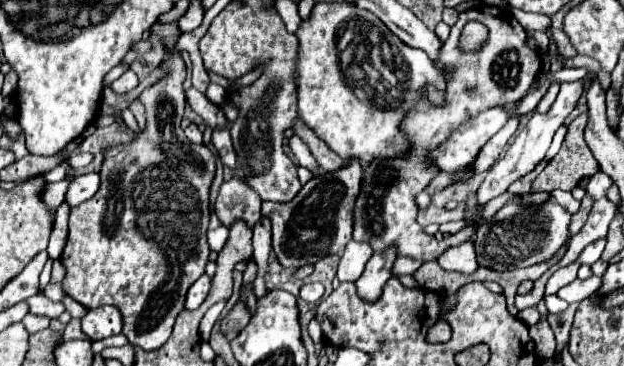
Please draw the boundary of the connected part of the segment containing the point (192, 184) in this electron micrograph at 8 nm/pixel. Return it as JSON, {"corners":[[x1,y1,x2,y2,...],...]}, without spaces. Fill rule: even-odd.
{"corners":[[158,20,158,22,154,22,152,34,156,34,162,40,162,44,166,48,166,60,162,60,160,66,158,66,164,72,164,76,156,84,146,88,138,98,146,108,146,130,136,138,136,142,130,142,126,146,116,146,116,148,108,150,106,162,104,162,102,172,100,172,102,186,100,186,98,194,94,194,94,198,90,198,90,200,86,200,86,202,82,202,82,204,72,208,72,212,70,212,70,234,68,234,66,248,64,248,62,256,60,256,60,262,66,268,66,276,64,276,64,282,62,282,64,292,68,296,72,296,76,302,84,304,86,308,98,308,100,304,114,304,116,308,120,308,120,312,124,316,124,330,122,332,126,334,130,344,142,346,144,350,156,350,170,338,174,320,184,308,184,298,186,298,188,288,196,282,196,278,200,278,204,274,204,266,206,266,208,254,210,254,210,248,208,248,208,242,206,242,206,230,208,230,208,224,210,224,210,186,212,186,212,180,214,180,214,174,216,174,214,154,204,144,190,144,188,138,184,136,184,130,180,128,180,120,182,120,184,106,186,106,186,94,184,94,186,64,182,60,182,54,178,50,174,50,174,48,176,48,176,42,178,42,182,32,180,32,176,22,160,22]]}

